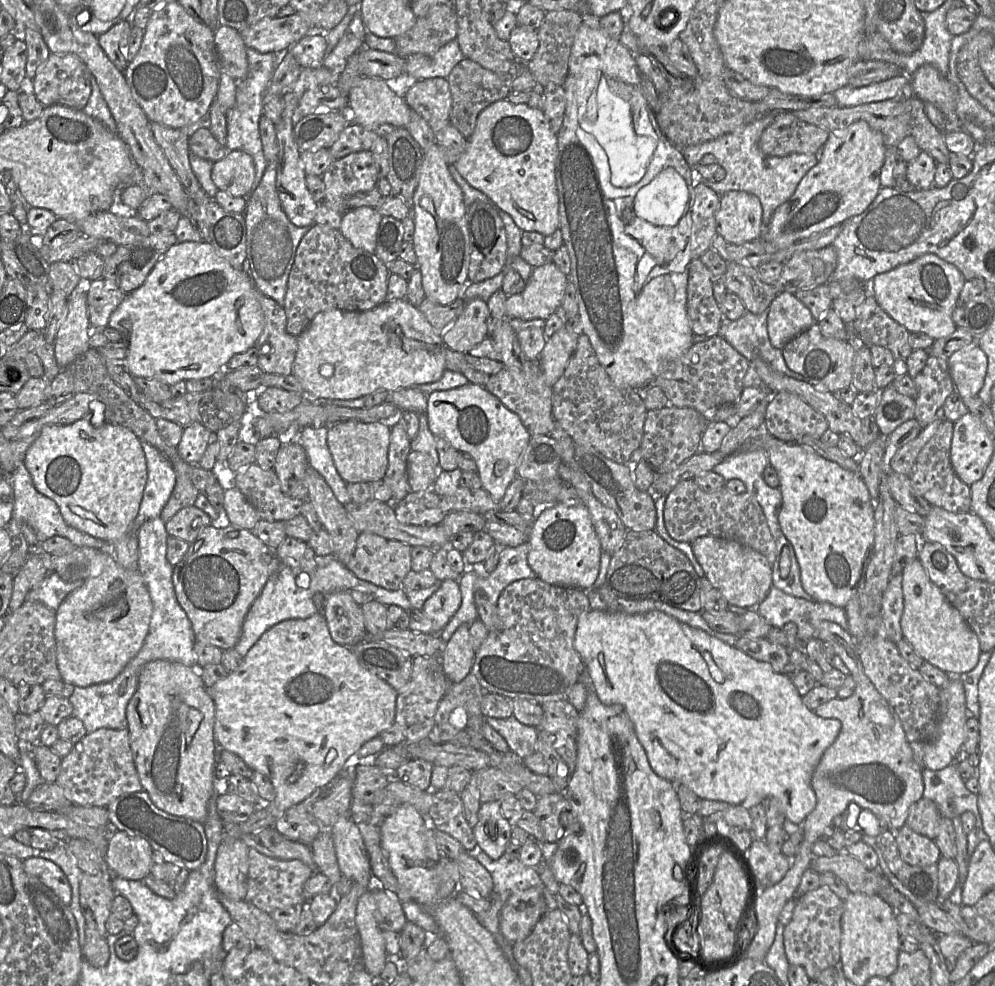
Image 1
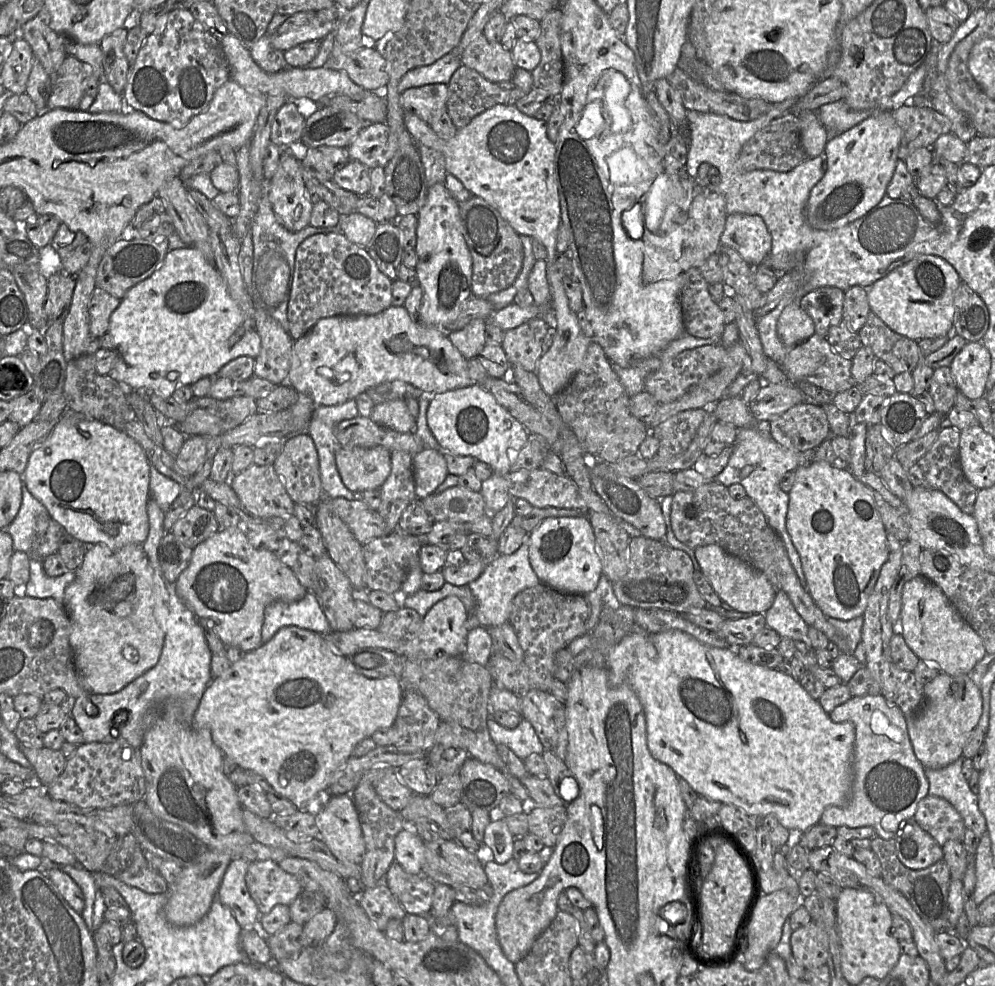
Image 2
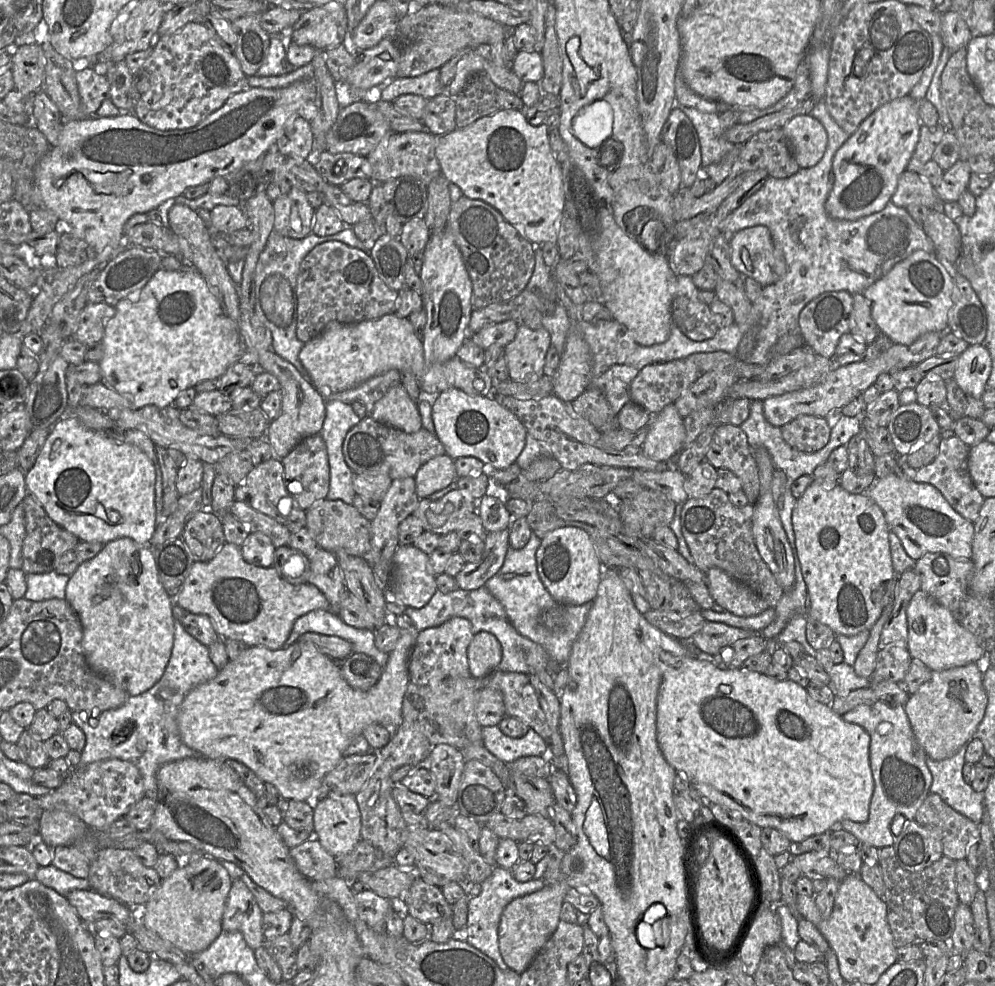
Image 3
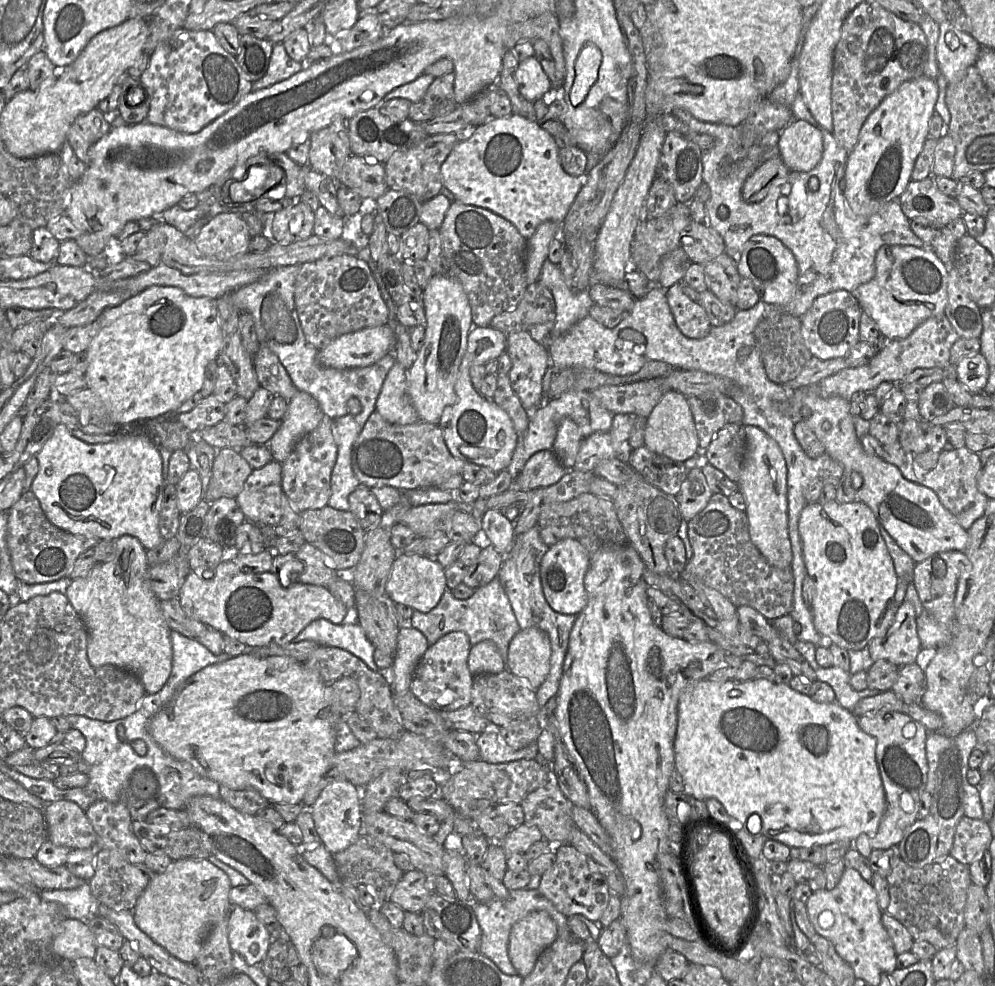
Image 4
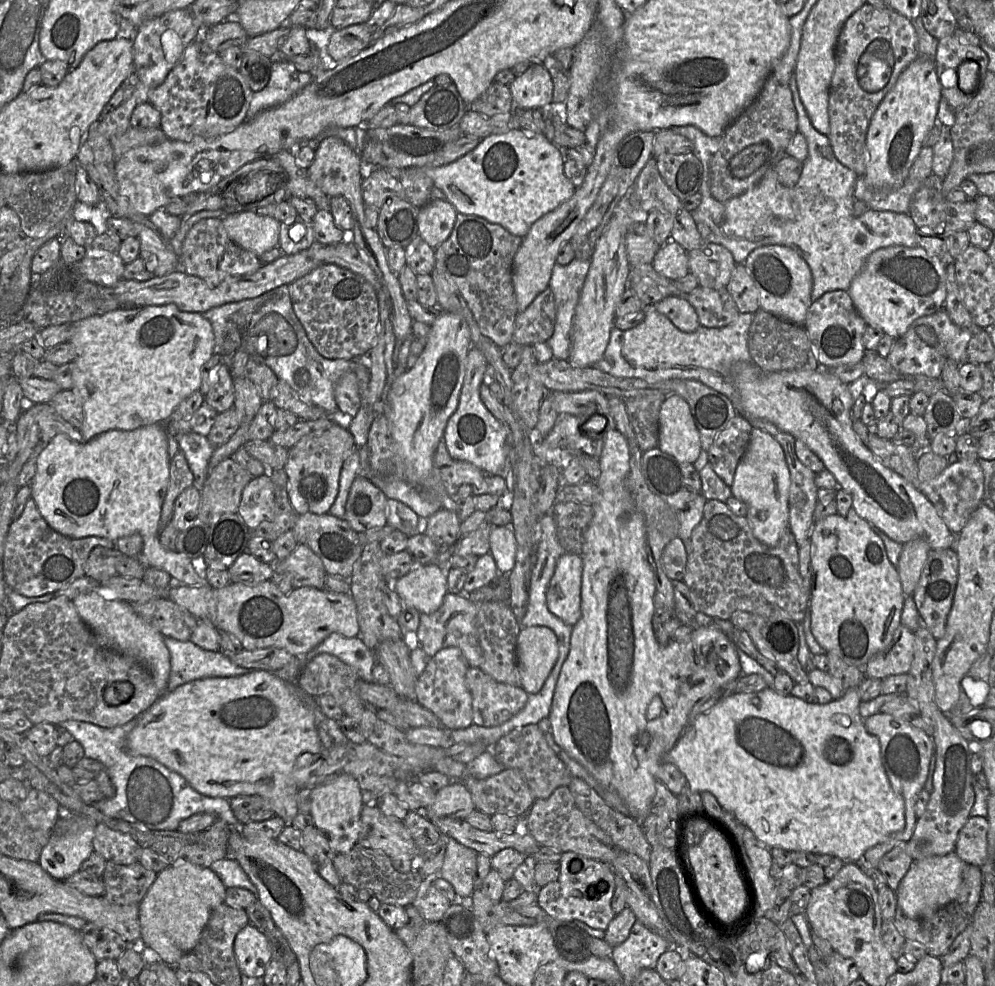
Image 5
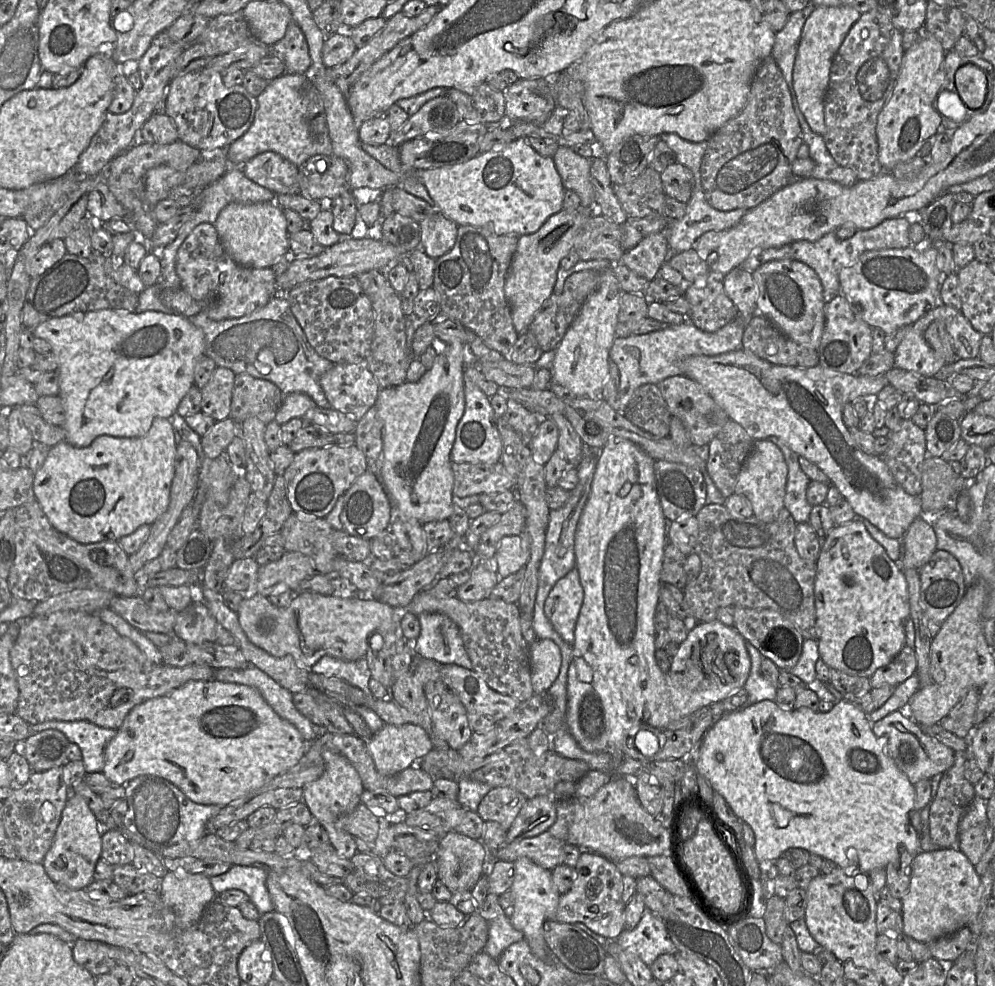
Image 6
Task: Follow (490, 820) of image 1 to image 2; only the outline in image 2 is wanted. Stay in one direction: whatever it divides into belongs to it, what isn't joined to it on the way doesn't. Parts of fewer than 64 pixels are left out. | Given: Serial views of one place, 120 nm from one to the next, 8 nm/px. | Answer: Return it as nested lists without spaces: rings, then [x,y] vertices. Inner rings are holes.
[[[495,814],[484,831],[483,844],[492,851],[492,858],[498,864],[505,864],[513,858],[515,837],[509,831],[502,816]]]

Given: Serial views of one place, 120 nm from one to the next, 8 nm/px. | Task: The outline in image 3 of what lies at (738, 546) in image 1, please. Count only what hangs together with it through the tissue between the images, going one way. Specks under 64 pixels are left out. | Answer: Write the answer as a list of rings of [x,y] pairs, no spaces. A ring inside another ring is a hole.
[[[720,568],[705,572],[706,585],[715,602],[737,616],[753,616],[769,608],[767,602],[748,585]]]

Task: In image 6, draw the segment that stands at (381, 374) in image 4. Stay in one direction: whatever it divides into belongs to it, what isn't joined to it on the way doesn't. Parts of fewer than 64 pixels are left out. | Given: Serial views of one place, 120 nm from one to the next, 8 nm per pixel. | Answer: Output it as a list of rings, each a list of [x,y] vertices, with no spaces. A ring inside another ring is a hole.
[[[277,290],[276,296],[264,307],[241,318],[213,321],[201,311],[189,320],[204,332],[205,355],[218,367],[228,368],[236,375],[245,373],[268,380],[284,395],[294,392],[307,394],[317,406],[332,409],[320,385],[320,378],[334,363],[320,356],[309,343],[291,311],[286,293]]]

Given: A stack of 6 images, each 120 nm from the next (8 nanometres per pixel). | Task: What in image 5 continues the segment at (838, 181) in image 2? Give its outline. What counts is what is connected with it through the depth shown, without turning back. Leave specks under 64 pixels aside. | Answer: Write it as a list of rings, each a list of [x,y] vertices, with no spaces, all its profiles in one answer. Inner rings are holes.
[[[919,56],[902,71],[870,120],[866,135],[866,171],[861,178],[868,187],[898,187],[906,181],[922,143],[937,119],[940,98],[941,84],[935,60]]]

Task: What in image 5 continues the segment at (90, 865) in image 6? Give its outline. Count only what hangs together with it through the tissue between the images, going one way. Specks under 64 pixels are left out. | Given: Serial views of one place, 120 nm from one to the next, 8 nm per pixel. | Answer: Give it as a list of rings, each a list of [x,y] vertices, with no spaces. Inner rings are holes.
[[[81,825],[73,834],[51,834],[38,861],[42,869],[59,881],[80,871],[81,864],[94,852],[96,825]]]

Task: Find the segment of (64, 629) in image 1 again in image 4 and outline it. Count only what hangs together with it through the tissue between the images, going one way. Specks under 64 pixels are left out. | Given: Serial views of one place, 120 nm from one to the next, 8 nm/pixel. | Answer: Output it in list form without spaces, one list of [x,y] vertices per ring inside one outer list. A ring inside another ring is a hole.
[[[122,535],[115,540],[115,557],[108,562],[96,563],[95,566],[91,569],[89,574],[86,577],[81,577],[71,580],[69,586],[66,590],[66,597],[72,604],[75,611],[78,613],[82,619],[87,632],[88,632],[88,641],[87,641],[87,657],[89,663],[93,667],[101,667],[103,665],[113,665],[118,668],[127,670],[135,674],[141,681],[144,686],[146,694],[154,694],[160,691],[165,683],[167,682],[172,668],[172,643],[171,643],[171,629],[167,625],[165,618],[160,609],[160,600],[155,596],[146,579],[146,573],[149,569],[149,564],[147,561],[147,550],[141,544],[141,542],[132,535]]]

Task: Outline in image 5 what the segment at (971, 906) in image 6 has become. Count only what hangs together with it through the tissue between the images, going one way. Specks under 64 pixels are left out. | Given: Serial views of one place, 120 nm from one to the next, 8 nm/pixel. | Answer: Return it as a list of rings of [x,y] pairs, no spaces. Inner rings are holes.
[[[955,852],[913,861],[896,891],[899,909],[906,917],[919,919],[953,902],[959,894],[966,864]]]

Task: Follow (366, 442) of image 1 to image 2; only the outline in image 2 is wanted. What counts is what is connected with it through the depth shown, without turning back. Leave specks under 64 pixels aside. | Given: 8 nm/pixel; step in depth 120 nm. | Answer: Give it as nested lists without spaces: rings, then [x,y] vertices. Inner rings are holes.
[[[339,445],[335,458],[344,485],[353,493],[380,488],[391,471],[391,452],[383,446],[346,449]]]

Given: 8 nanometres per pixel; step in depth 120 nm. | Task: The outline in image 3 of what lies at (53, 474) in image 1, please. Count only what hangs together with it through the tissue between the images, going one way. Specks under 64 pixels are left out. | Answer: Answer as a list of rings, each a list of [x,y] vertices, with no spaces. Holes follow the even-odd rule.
[[[61,418],[50,434],[34,464],[25,473],[27,493],[34,495],[48,516],[80,541],[101,542],[128,537],[150,545],[157,528],[155,506],[156,469],[154,463],[137,446],[119,443],[85,427],[78,418]]]

